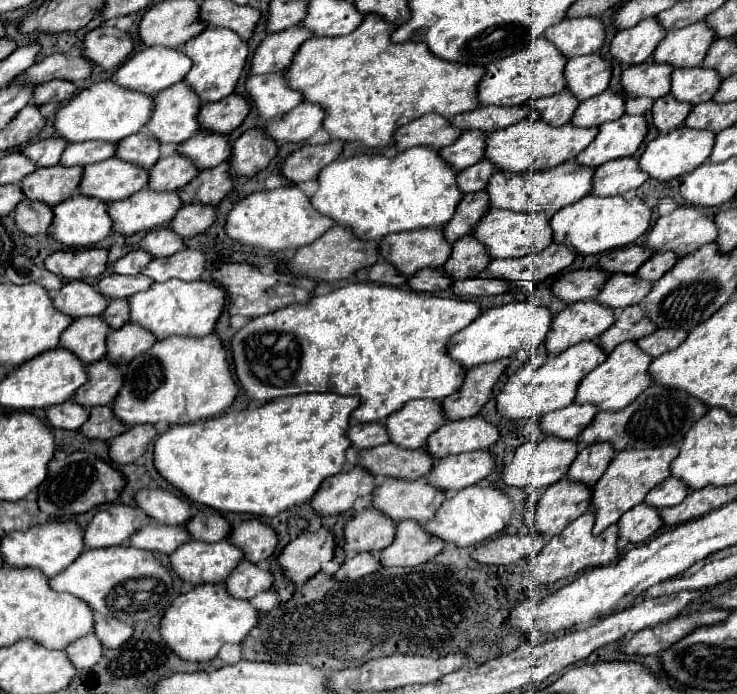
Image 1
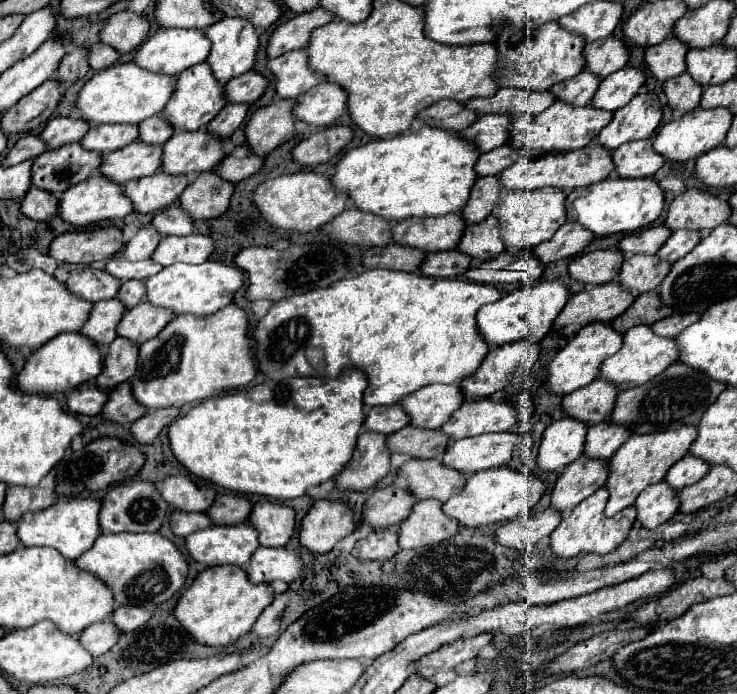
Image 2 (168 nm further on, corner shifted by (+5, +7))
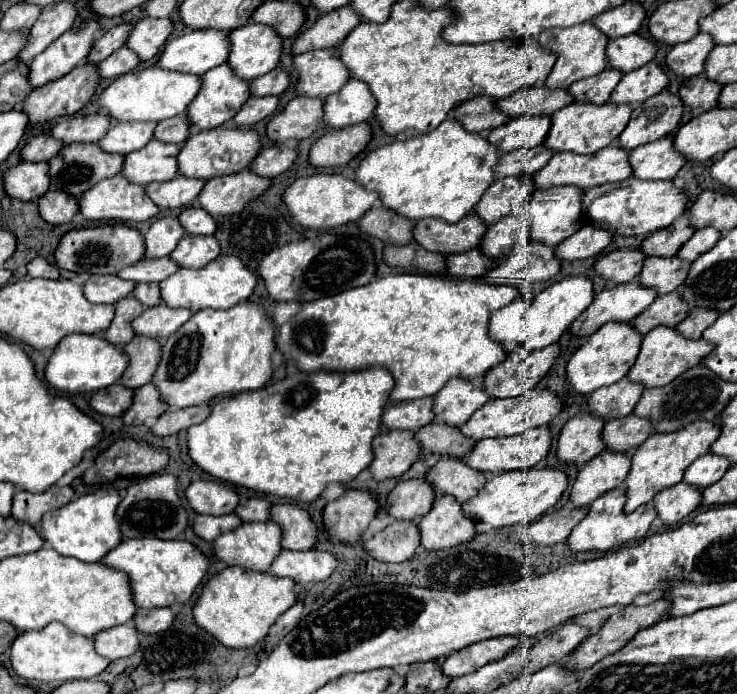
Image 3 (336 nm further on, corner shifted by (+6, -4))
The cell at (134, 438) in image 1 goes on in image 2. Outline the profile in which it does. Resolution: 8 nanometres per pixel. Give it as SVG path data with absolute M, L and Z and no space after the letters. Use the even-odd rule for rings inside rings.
M159 408L153 410L151 414L141 416L141 420L135 420L129 430L139 444L151 444L159 436L159 432L165 426L169 426L177 416L179 416L177 408Z

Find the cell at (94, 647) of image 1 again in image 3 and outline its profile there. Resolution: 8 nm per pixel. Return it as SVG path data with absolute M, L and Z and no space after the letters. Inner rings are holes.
M132 623L116 625L108 631L100 631L100 635L94 637L96 651L110 661L132 655L132 651L136 651L136 647L140 645L140 639L142 635Z

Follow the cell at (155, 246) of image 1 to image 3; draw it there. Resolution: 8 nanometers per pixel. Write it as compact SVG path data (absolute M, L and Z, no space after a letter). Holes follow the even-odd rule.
M186 207L178 219L184 231L192 235L214 235L218 229L218 221L202 207Z

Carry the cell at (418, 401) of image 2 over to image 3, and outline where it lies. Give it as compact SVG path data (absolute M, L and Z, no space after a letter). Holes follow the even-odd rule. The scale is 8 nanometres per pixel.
M452 377L450 383L436 393L436 421L462 427L474 411L478 411L492 397L470 379Z

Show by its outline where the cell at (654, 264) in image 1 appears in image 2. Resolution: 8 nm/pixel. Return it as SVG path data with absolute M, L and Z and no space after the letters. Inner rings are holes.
M673 232L669 236L669 240L659 248L659 252L655 256L659 260L665 260L665 262L673 264L679 258L683 258L685 254L689 254L691 248L699 242L699 238L701 238L699 232Z

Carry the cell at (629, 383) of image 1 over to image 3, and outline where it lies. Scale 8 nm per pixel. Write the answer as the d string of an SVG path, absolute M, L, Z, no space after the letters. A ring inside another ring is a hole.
M656 327L650 333L646 333L642 347L640 347L640 355L634 363L634 367L630 369L628 377L632 381L640 381L644 383L644 387L662 387L670 381L674 381L678 375L682 375L684 371L696 367L698 363L702 363L704 357L708 357L712 353L712 347L716 347L714 343L708 343L704 339L686 339L684 335L680 335L674 327Z

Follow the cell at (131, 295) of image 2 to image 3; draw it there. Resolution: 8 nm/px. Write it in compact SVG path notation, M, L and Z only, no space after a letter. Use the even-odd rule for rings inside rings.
M138 283L134 289L134 295L144 303L144 307L154 307L162 301L158 283Z

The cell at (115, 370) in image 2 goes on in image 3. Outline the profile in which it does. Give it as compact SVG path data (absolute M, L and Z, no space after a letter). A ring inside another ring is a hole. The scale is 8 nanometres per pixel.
M136 335L128 345L124 345L124 351L130 357L130 365L122 375L120 383L132 389L150 383L162 355L160 341L146 335Z

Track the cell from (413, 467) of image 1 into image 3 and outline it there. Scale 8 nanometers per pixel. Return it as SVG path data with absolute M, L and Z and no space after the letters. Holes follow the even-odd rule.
M432 421L428 427L422 427L416 433L416 439L420 439L426 453L448 453L452 457L466 457L476 445L476 439L462 435L458 427L440 421Z

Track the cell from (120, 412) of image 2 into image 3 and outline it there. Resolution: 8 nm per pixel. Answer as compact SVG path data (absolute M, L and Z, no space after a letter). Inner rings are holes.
M148 383L140 389L136 389L134 395L134 403L132 407L122 415L126 425L142 425L142 423L150 423L154 419L158 419L164 411L168 409L168 405L162 401L160 391L156 389L154 383Z

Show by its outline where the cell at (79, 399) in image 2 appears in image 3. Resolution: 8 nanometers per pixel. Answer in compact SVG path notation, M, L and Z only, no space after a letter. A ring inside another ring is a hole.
M114 383L112 387L100 389L92 397L90 405L92 405L92 409L96 409L98 413L104 413L104 415L122 415L132 405L132 397L134 397L134 389Z

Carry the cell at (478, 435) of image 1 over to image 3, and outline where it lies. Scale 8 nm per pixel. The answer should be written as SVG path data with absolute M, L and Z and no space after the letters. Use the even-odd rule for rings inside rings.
M530 389L524 395L508 397L508 399L492 399L482 409L478 409L470 421L466 421L460 431L474 439L486 439L486 437L508 437L508 435L520 435L528 429L548 425L558 413L562 411L562 399L548 389Z

